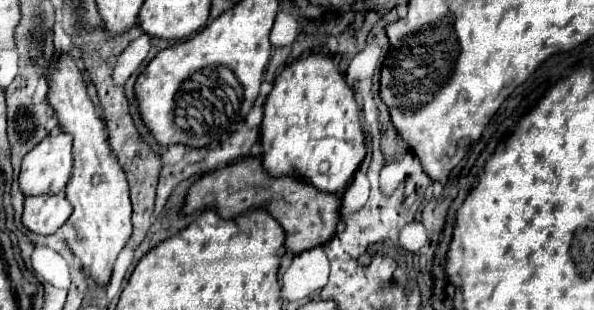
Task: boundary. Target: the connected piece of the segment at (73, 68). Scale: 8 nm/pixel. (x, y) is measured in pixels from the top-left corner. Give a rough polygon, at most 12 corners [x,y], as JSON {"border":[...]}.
{"border":[[78,62],[46,72],[74,136],[68,246],[98,286],[132,234],[128,182]]}

